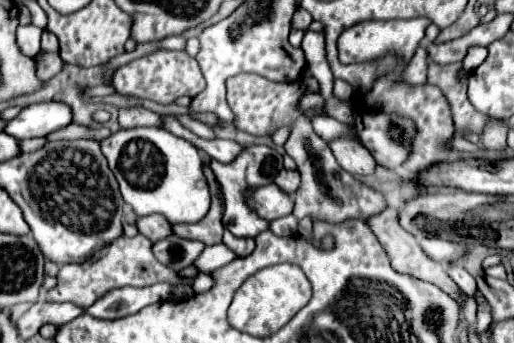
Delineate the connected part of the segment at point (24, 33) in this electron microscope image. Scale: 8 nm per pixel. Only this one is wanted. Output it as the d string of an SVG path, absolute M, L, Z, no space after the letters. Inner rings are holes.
M32 24L28 26L18 26L16 30L16 42L18 48L26 54L26 56L36 56L40 52L40 36L42 36L42 28L36 28Z

